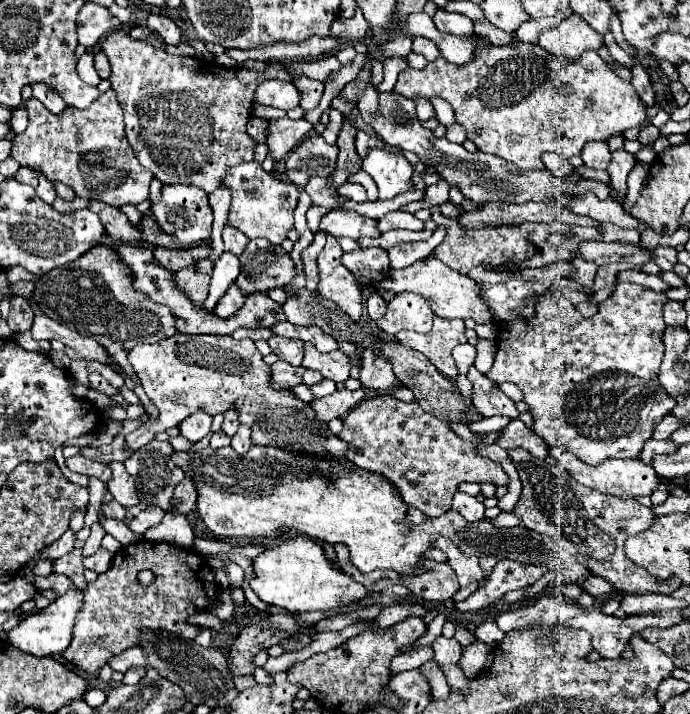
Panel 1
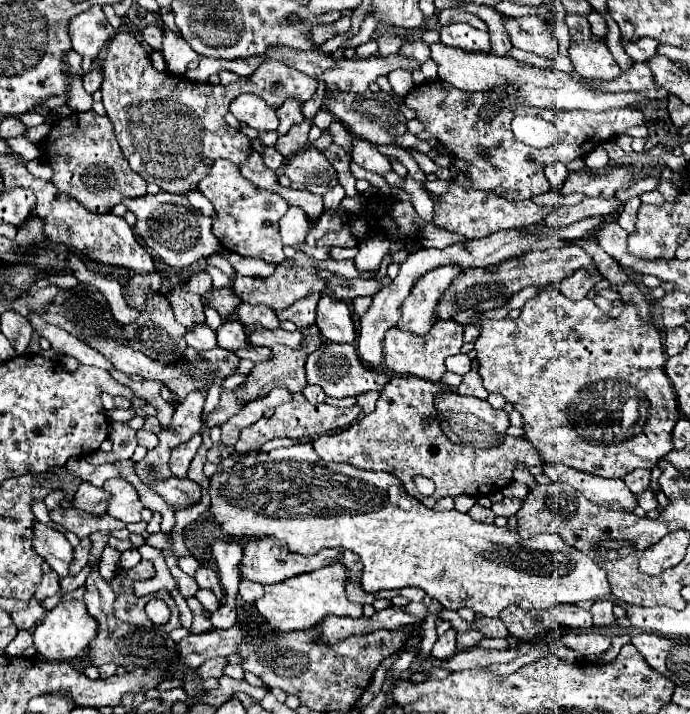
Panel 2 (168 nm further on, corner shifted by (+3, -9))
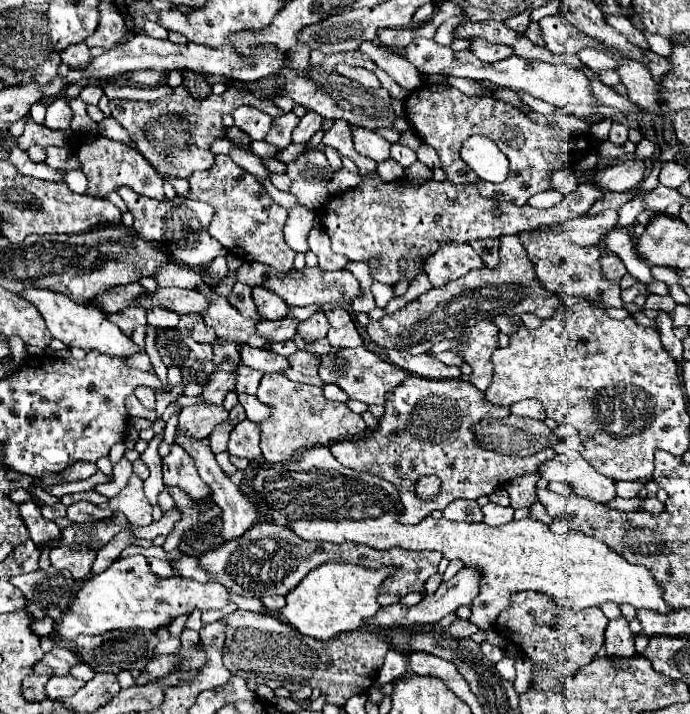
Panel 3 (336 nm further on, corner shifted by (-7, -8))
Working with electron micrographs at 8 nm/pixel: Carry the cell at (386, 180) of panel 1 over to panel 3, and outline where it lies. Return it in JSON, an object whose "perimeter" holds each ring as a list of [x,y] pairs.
{"perimeter":[[[354,128],[352,136],[354,136],[354,148],[362,156],[372,158],[374,162],[386,162],[390,158],[390,142],[382,138],[378,132]]]}

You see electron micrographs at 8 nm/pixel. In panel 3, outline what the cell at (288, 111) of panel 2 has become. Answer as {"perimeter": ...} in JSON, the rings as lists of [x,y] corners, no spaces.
{"perimeter":[[[288,112],[288,114],[282,114],[282,116],[274,118],[274,126],[268,132],[266,142],[274,144],[278,148],[286,148],[292,142],[290,136],[292,136],[292,130],[298,126],[298,122],[300,122],[300,118],[294,112]]]}

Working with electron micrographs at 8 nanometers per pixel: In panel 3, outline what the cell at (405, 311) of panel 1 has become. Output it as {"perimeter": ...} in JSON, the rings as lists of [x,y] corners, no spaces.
{"perimeter":[[[446,242],[442,244],[424,264],[428,280],[432,286],[444,286],[460,276],[466,276],[470,270],[482,268],[480,256],[472,250],[470,244]]]}

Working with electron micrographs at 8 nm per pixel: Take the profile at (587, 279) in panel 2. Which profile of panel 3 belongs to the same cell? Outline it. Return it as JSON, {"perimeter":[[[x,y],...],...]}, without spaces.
{"perimeter":[[[606,254],[602,256],[602,274],[606,274],[606,280],[610,282],[620,282],[620,278],[626,274],[626,266],[618,256]]]}

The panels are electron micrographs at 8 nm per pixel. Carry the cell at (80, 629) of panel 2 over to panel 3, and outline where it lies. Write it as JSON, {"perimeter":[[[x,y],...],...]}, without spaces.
{"perimeter":[[[142,554],[130,556],[130,558],[120,558],[116,560],[106,572],[96,574],[92,578],[88,578],[84,582],[84,586],[78,590],[72,606],[62,614],[62,620],[58,622],[56,630],[62,638],[66,640],[76,640],[80,634],[104,634],[110,630],[156,630],[160,626],[168,626],[176,616],[180,614],[190,614],[194,608],[198,610],[222,610],[228,604],[228,592],[222,584],[218,582],[196,582],[196,580],[188,580],[188,578],[180,578],[180,576],[172,576],[172,578],[158,578],[146,558]]]}

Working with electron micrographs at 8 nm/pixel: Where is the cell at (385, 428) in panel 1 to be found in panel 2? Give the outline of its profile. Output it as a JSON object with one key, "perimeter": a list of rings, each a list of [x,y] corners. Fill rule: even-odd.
{"perimeter":[[[394,377],[380,393],[376,409],[370,415],[360,417],[352,427],[334,433],[322,435],[312,441],[314,451],[324,461],[350,463],[368,471],[388,471],[402,481],[404,493],[418,499],[426,507],[434,507],[440,497],[456,495],[492,495],[512,483],[512,475],[518,459],[530,459],[526,467],[542,465],[540,453],[530,441],[506,437],[504,445],[490,449],[468,449],[452,443],[442,431],[440,421],[432,415],[436,411],[434,399],[444,393],[442,383],[432,383],[420,377]],[[414,475],[426,475],[436,483],[436,493],[430,497],[420,495],[414,489]]]}

